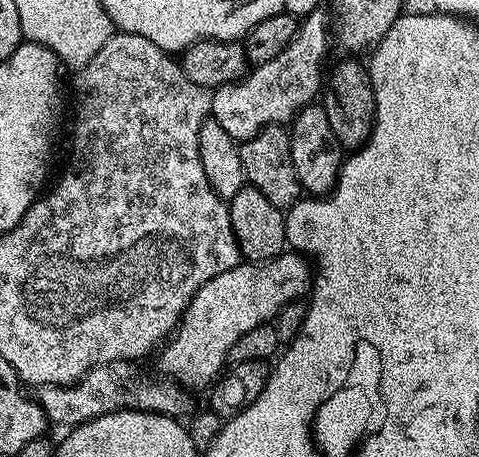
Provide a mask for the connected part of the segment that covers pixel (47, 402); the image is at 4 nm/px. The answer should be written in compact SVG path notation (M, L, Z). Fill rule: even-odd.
M116 361L115 363L107 363L106 365L100 365L99 367L95 367L91 370L87 375L83 375L81 380L76 381L74 385L43 385L40 386L36 390L35 400L38 405L40 405L41 410L45 413L46 422L52 423L53 421L57 425L65 425L64 427L76 427L78 425L82 425L83 423L87 423L91 419L99 419L103 415L107 415L108 413L114 413L115 411L119 411L120 409L134 409L135 411L144 411L145 413L161 413L165 417L175 417L178 419L184 418L184 413L192 414L194 412L193 409L193 401L191 398L190 390L180 386L176 381L171 381L168 379L160 379L161 381L156 381L153 377L148 377L147 374L144 373L143 370L140 369L140 364L134 363L132 361Z

